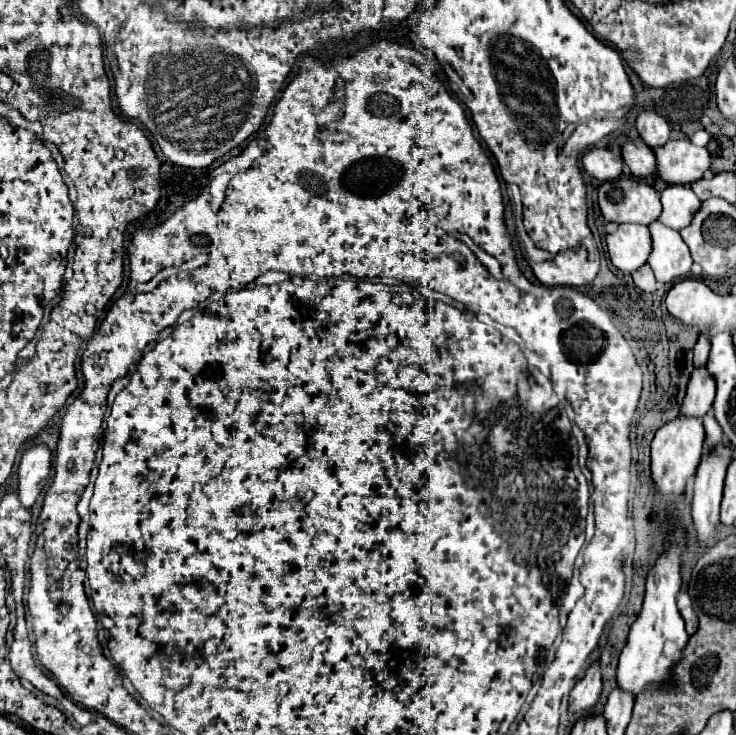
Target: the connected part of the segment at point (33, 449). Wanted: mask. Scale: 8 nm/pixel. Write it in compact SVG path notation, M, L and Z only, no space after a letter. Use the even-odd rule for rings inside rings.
M32 444L18 466L18 496L30 510L50 474L50 450L44 444Z

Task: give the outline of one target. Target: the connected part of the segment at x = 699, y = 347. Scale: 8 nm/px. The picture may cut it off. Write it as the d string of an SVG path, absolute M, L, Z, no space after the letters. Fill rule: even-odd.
M698 336L696 348L694 348L694 364L704 366L708 360L708 352L710 352L710 340L706 340L706 336Z

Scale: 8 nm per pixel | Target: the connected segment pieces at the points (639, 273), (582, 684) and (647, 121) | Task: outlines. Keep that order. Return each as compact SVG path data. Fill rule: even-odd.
M644 264L636 272L632 272L632 278L634 278L634 284L640 290L644 290L644 292L654 292L656 290L656 278L654 278L654 272L648 264Z
M592 662L584 674L582 680L576 682L576 686L570 690L570 706L568 710L572 714L584 716L590 714L594 704L598 702L602 690L602 676L600 676L600 664Z
M640 112L640 116L636 118L636 128L640 138L650 146L662 146L668 142L670 136L670 126L668 122L658 116L656 112Z

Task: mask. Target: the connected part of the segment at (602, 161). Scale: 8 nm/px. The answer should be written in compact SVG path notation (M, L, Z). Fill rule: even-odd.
M590 148L582 156L584 170L596 180L616 180L622 174L622 156L608 148Z

